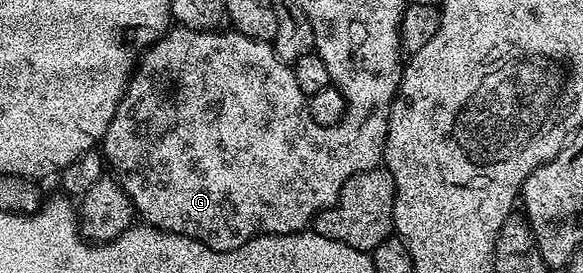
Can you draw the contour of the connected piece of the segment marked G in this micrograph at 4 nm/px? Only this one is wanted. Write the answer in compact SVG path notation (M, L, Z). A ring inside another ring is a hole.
M171 28L158 42L148 46L136 65L135 73L131 75L117 112L113 112L113 120L101 143L106 165L115 169L114 177L118 185L131 197L134 213L136 210L144 223L172 230L175 234L187 234L214 250L241 248L241 244L260 234L293 234L302 231L316 214L339 199L345 180L363 170L359 167L359 158L367 162L367 170L374 170L383 162L383 150L375 150L375 158L367 158L367 154L363 154L363 150L367 150L367 142L363 142L363 138L359 138L359 150L351 146L351 138L343 138L343 142L335 138L335 142L331 142L331 126L317 124L307 115L307 98L301 88L297 88L294 69L276 56L271 42L258 42L234 32L223 33Z

